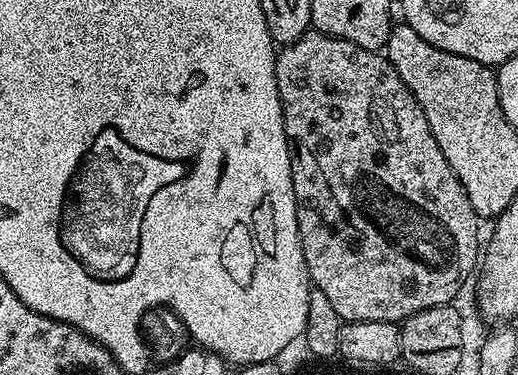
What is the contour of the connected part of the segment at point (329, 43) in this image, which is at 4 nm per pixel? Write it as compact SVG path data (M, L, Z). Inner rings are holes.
M311 29L297 41L286 44L276 54L275 76L279 99L283 102L283 128L287 134L287 142L291 144L291 176L297 209L297 229L314 290L329 297L329 305L333 305L333 310L343 323L385 321L399 325L413 313L421 313L421 309L450 304L454 300L451 298L462 289L463 282L467 278L472 278L480 262L481 220L476 215L473 205L469 205L469 197L461 181L457 181L449 161L445 161L445 153L441 145L437 145L429 129L429 121L425 121L421 105L417 105L413 93L409 93L405 81L401 81L397 69L393 69L386 54L361 49L361 45L353 45L353 41L322 35L320 31Z

